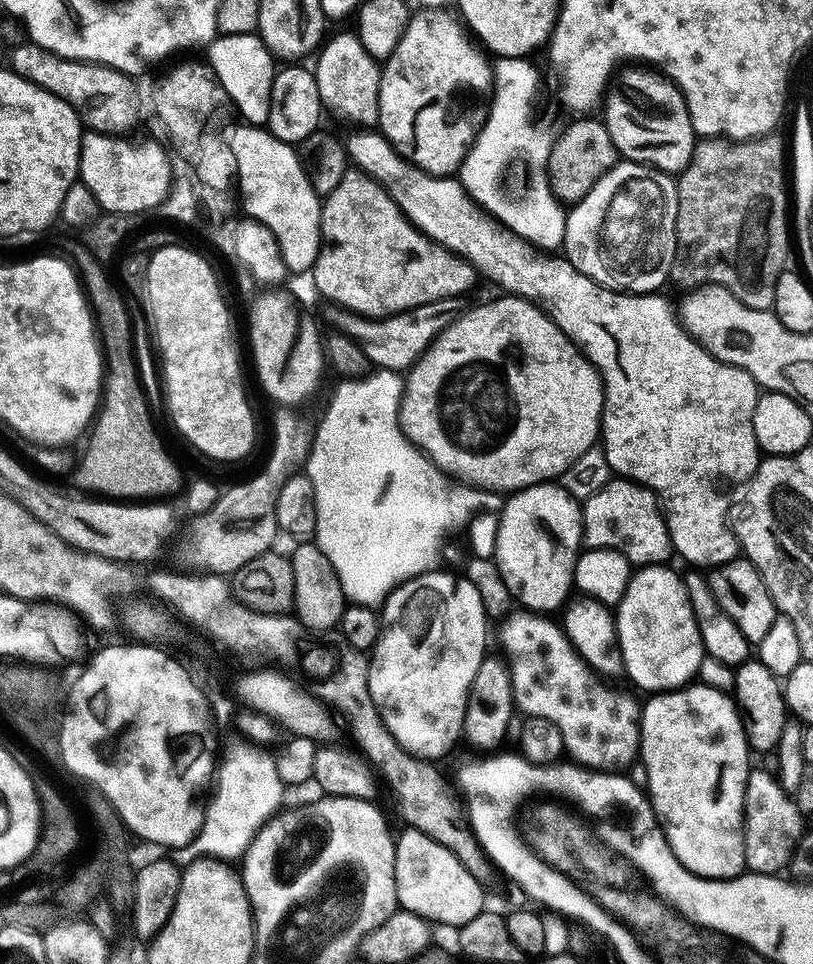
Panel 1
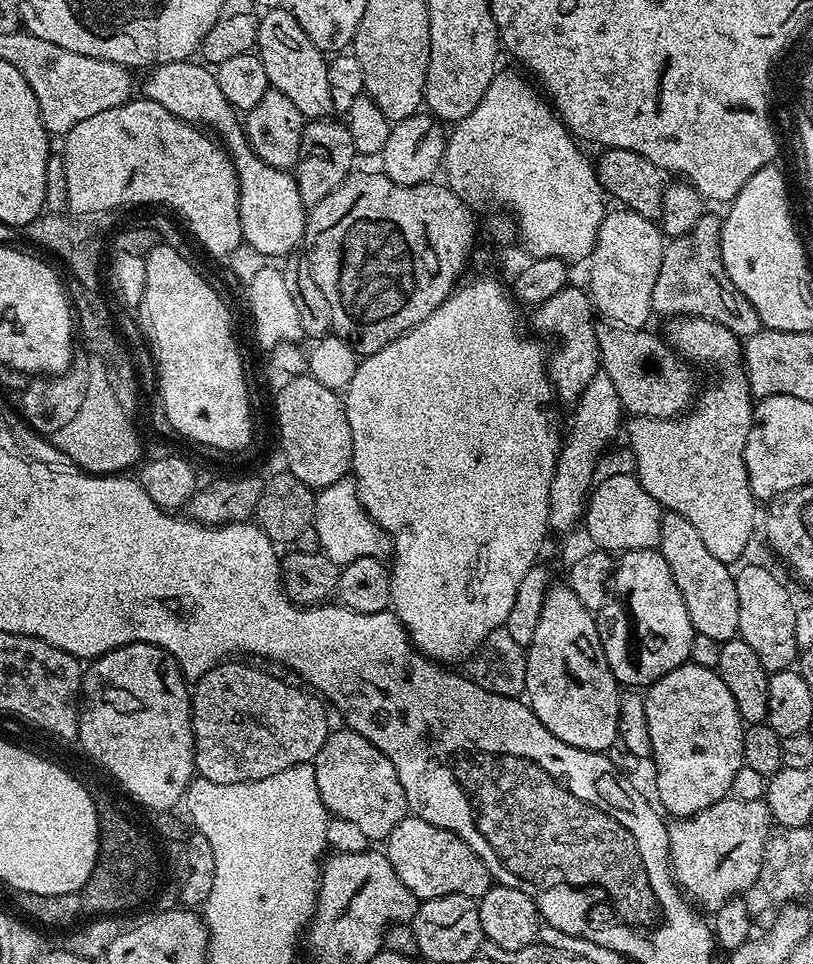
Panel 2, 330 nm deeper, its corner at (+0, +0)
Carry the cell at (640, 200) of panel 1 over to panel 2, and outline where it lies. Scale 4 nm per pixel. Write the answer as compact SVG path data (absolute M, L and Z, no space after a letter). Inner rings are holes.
M616 206L609 211L600 223L596 235L596 245L590 257L588 268L588 284L586 291L592 298L593 309L600 312L605 321L611 322L622 328L644 328L648 319L653 319L652 295L654 282L658 278L658 270L662 270L662 254L666 237L657 221L642 218L632 208Z

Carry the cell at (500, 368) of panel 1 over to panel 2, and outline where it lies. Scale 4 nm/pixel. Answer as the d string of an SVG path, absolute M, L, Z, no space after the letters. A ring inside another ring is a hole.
M565 286L558 290L553 297L546 298L535 309L532 316L532 324L540 332L548 336L556 336L560 345L550 356L548 376L553 385L557 397L564 400L575 401L585 390L587 383L601 371L600 367L600 343L596 337L597 321L594 317L592 298L583 287L572 288Z

